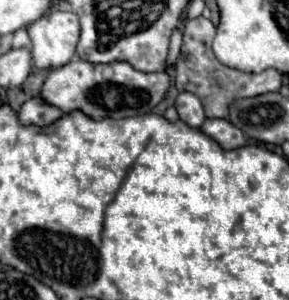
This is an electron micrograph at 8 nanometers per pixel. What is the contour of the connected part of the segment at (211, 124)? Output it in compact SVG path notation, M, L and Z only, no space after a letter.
M206 119L202 131L206 131L206 135L210 135L214 141L220 143L220 147L226 149L238 149L248 145L248 137L244 135L244 131L232 125L228 119Z

